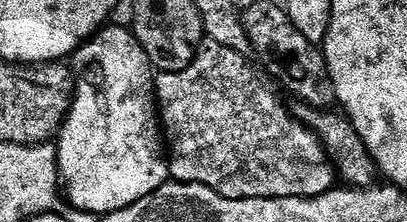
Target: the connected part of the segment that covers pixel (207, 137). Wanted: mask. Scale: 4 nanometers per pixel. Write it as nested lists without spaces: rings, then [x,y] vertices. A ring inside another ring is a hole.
[[[210,44],[198,52],[193,64],[182,73],[161,73],[158,81],[156,78],[155,101],[171,154],[168,162],[172,180],[206,185],[232,201],[264,197],[318,197],[328,193],[335,185],[335,169],[327,160],[321,138],[304,120],[297,118],[296,121],[289,114],[288,107],[261,82],[260,75],[245,60],[246,54]]]

